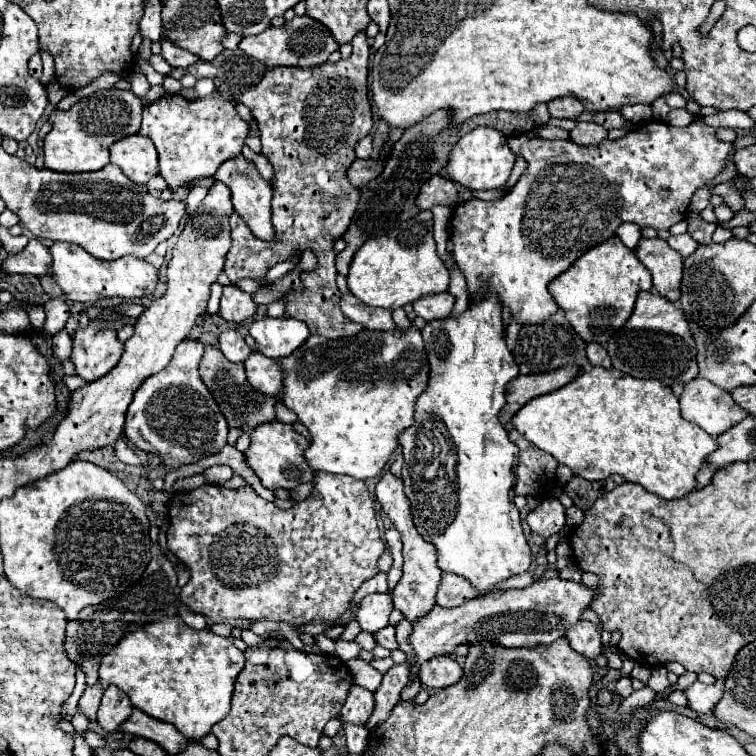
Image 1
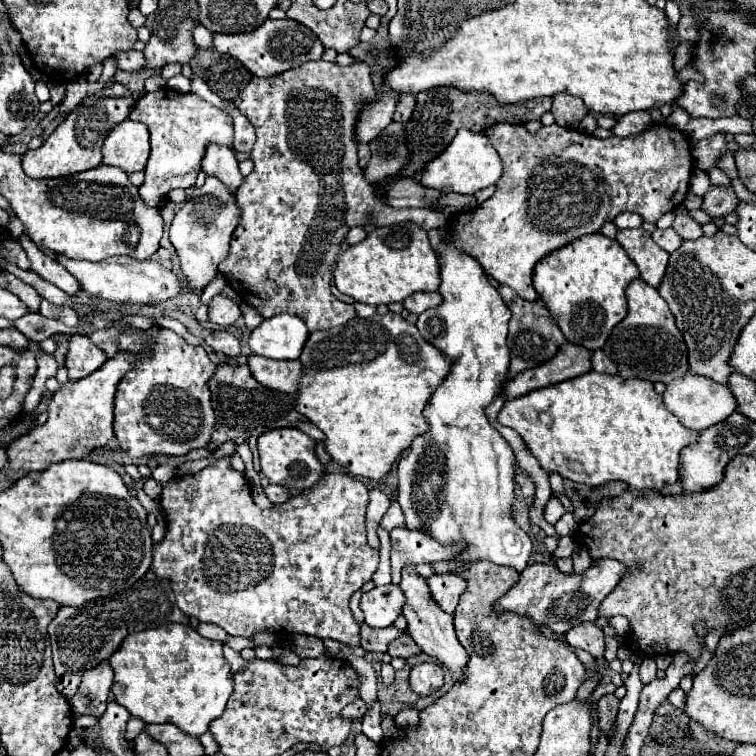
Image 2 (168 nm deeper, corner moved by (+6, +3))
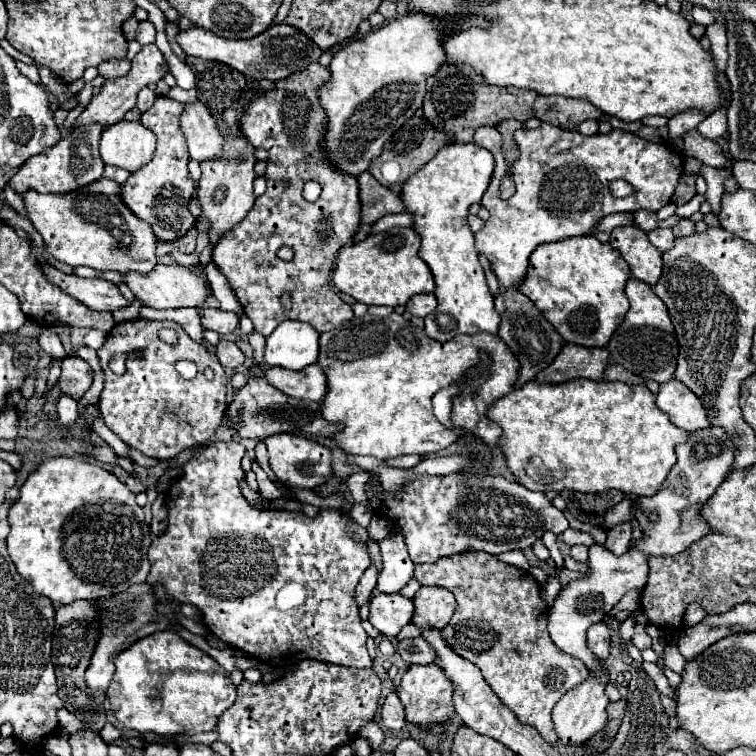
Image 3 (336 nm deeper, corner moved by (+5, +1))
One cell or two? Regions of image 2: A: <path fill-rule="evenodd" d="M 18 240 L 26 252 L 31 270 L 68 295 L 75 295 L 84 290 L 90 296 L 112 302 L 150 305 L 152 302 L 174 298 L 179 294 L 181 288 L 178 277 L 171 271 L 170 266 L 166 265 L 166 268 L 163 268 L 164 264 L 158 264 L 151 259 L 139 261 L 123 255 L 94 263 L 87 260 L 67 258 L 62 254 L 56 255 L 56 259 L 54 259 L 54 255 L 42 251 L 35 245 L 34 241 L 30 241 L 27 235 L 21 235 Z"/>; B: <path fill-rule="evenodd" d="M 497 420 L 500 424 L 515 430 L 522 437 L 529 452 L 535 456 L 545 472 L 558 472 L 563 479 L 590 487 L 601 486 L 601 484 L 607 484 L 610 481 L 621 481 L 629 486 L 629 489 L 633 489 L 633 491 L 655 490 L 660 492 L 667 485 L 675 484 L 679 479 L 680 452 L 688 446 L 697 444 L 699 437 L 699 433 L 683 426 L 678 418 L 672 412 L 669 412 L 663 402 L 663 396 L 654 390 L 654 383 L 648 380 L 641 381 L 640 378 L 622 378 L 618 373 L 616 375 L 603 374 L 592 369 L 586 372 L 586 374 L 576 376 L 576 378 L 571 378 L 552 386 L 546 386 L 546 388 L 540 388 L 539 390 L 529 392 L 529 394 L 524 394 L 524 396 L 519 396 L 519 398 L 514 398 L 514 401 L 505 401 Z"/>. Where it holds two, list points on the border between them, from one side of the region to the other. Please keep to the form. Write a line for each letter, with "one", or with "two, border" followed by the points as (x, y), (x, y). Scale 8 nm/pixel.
A: two, border (54, 259), (77, 280), (81, 289)
B: one

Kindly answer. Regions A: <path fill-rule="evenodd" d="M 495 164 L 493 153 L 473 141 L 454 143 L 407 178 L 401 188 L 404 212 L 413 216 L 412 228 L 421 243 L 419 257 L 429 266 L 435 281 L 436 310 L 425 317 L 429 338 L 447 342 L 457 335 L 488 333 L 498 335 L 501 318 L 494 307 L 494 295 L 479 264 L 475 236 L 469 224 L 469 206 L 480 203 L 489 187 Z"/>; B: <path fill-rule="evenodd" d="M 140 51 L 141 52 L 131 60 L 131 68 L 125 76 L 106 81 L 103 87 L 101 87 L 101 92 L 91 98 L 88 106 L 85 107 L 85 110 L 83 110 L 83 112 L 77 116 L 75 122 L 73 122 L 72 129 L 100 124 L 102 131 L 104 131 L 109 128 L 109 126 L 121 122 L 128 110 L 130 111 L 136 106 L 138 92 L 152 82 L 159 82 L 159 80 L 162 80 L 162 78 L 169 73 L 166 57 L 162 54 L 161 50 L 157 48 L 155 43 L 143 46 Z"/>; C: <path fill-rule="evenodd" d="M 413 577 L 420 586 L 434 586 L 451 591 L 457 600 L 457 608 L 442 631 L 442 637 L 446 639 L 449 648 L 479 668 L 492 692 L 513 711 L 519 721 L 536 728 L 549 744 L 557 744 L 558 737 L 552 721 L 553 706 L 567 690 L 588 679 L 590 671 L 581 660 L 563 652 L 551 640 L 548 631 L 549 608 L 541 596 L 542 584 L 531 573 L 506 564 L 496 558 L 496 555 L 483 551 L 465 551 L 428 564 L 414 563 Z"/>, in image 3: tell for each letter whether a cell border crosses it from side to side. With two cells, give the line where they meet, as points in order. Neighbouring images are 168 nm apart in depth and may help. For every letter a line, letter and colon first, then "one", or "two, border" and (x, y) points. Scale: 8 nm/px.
A: one
B: one
C: one

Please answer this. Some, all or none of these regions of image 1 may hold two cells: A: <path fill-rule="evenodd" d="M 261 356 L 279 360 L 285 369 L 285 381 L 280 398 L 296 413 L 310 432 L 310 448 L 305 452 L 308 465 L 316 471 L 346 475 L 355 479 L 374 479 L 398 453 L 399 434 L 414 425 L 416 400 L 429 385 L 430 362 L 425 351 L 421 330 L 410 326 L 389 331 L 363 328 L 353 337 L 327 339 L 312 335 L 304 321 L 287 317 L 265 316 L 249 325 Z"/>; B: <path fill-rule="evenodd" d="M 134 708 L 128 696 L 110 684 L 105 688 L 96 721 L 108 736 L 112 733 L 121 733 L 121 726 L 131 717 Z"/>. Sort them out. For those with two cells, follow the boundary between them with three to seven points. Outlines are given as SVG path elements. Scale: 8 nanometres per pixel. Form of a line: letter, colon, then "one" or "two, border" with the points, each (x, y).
A: two, border (311, 334), (290, 355), (278, 359)
B: one

